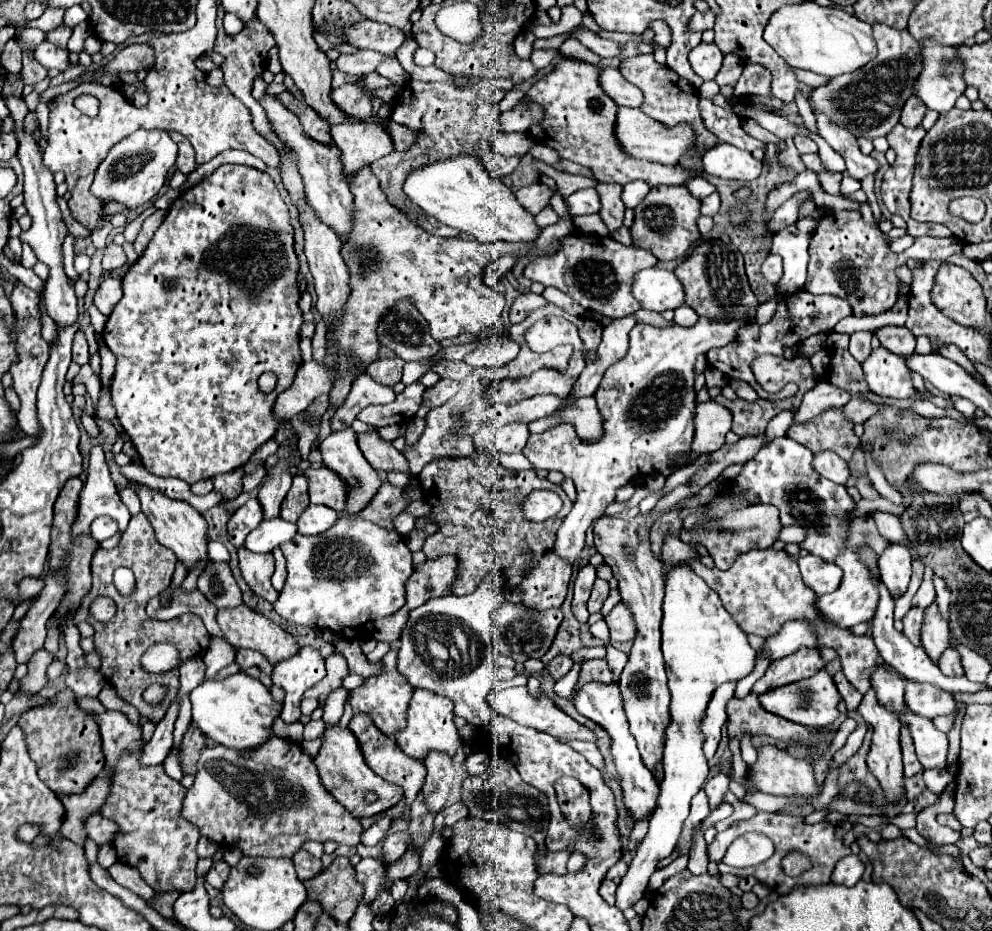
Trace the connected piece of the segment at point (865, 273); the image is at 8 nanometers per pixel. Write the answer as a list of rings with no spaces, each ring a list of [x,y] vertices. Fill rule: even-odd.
[[[840,211],[840,213],[826,213],[816,223],[814,237],[810,241],[810,261],[808,261],[808,279],[804,289],[812,295],[836,295],[846,299],[856,317],[864,315],[880,315],[894,307],[898,299],[900,279],[896,269],[906,265],[908,259],[948,259],[954,253],[960,253],[962,245],[956,237],[920,237],[914,245],[900,253],[892,253],[886,245],[886,239],[878,227],[868,227],[862,221],[860,211]]]

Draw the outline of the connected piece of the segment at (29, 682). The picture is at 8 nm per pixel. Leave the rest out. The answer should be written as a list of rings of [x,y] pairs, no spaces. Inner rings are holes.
[[[40,649],[38,653],[34,653],[34,657],[28,661],[28,675],[24,679],[20,679],[18,695],[38,693],[42,687],[46,687],[46,683],[48,683],[46,669],[52,663],[52,659],[54,657],[46,649]]]

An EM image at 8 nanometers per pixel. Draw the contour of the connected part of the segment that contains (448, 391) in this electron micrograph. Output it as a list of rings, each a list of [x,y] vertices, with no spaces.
[[[440,379],[434,387],[426,389],[424,395],[422,395],[422,405],[434,409],[434,407],[440,407],[444,405],[450,397],[454,397],[458,393],[458,381],[452,381],[452,379]]]

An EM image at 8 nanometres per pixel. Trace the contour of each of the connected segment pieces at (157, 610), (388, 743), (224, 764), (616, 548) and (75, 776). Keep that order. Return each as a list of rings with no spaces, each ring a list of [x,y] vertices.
[[[176,589],[174,597],[172,597],[172,603],[168,607],[162,607],[160,597],[154,597],[148,603],[146,613],[152,619],[166,619],[166,621],[176,619],[178,615],[192,613],[192,615],[202,619],[202,623],[206,625],[206,629],[208,629],[208,633],[212,637],[224,639],[224,635],[222,635],[222,631],[220,631],[220,627],[216,623],[216,607],[212,607],[212,603],[208,603],[208,599],[204,599],[204,595],[200,595],[198,591],[184,593],[182,589]]]
[[[354,715],[348,729],[354,733],[358,745],[360,745],[360,751],[364,755],[364,761],[366,765],[376,773],[380,775],[382,779],[386,781],[392,781],[396,785],[400,785],[404,789],[404,795],[406,795],[406,805],[410,807],[412,801],[416,799],[418,791],[422,789],[422,783],[424,783],[424,777],[426,777],[426,767],[424,763],[412,763],[412,759],[408,759],[404,755],[404,751],[400,751],[400,747],[396,743],[392,743],[392,739],[384,739],[380,735],[380,731],[376,731],[376,727],[372,727],[372,719],[368,719],[368,715]]]
[[[272,737],[256,755],[236,755],[214,745],[200,753],[194,785],[186,791],[182,817],[200,829],[200,835],[220,847],[236,847],[248,857],[292,859],[304,841],[336,841],[358,845],[362,823],[340,807],[320,783],[314,761],[300,745]]]
[[[646,513],[642,517],[634,517],[632,521],[624,521],[618,519],[614,521],[612,517],[602,515],[596,525],[594,525],[594,543],[596,543],[596,551],[604,557],[604,561],[612,567],[614,577],[618,579],[618,591],[622,595],[622,601],[628,603],[636,627],[638,627],[638,635],[634,639],[634,647],[628,655],[628,663],[622,671],[622,679],[620,679],[620,693],[622,693],[622,701],[624,701],[624,713],[628,717],[628,725],[630,725],[630,733],[634,735],[640,755],[644,759],[644,765],[656,773],[656,765],[660,763],[662,755],[664,755],[664,741],[666,741],[666,727],[670,723],[670,711],[668,711],[668,677],[666,677],[666,665],[662,659],[662,649],[660,649],[660,621],[662,621],[662,599],[664,599],[664,581],[662,581],[662,563],[654,557],[652,549],[650,549],[650,527],[654,523],[654,515]]]
[[[60,691],[52,705],[32,707],[20,717],[18,725],[26,735],[28,753],[38,765],[38,777],[56,795],[82,793],[104,769],[104,753],[96,717],[76,707],[72,691]]]

